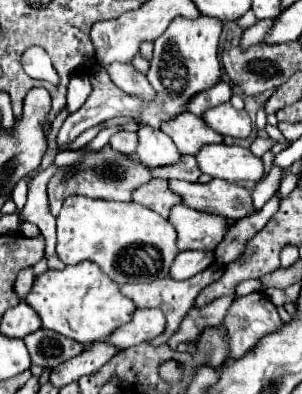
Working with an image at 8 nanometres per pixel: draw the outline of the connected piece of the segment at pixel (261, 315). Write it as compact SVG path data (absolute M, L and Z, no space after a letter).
M237 298L221 322L225 338L229 340L227 360L241 358L281 324L277 308L271 302L249 302L249 298Z

